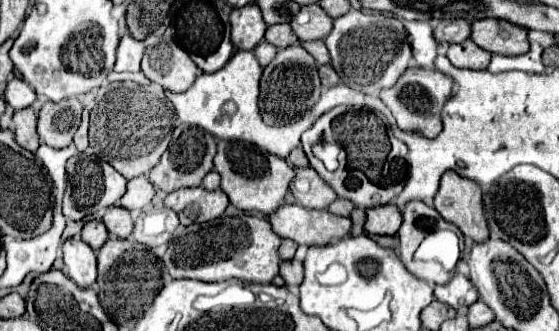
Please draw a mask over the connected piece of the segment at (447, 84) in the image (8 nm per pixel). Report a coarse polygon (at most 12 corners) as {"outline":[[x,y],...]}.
{"outline":[[407,68],[381,90],[397,126],[437,136],[453,80]]}

